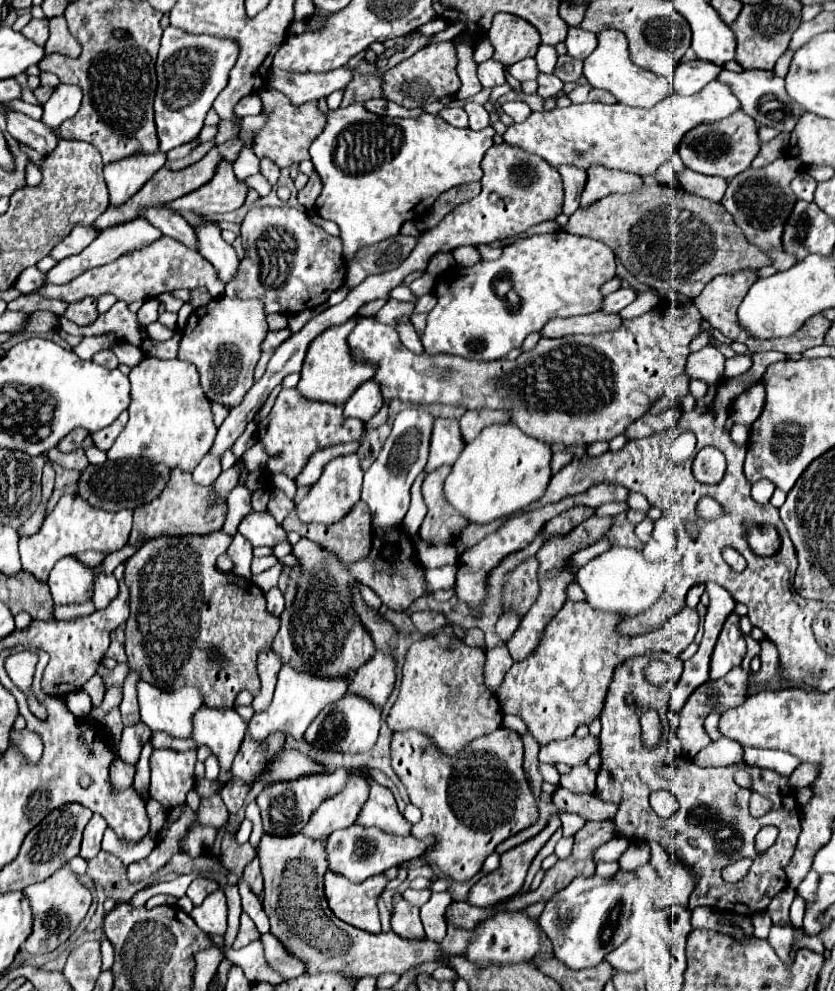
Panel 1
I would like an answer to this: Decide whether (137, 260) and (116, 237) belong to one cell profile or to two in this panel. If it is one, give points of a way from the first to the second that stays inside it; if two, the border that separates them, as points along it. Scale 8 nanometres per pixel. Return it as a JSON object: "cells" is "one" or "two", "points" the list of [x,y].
{"cells":"two","points":[[53,285],[65,285],[94,267],[107,265],[123,254],[138,250],[143,246],[148,246],[150,243],[158,240],[163,234]]}

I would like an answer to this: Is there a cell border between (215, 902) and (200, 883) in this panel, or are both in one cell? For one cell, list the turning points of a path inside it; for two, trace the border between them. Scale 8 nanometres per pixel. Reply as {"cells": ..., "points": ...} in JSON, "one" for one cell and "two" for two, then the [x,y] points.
{"cells":"two","points":[[195,906],[201,905],[204,902],[204,899],[206,899],[206,897],[210,895],[210,893],[213,893],[214,891],[217,891],[220,888]]}

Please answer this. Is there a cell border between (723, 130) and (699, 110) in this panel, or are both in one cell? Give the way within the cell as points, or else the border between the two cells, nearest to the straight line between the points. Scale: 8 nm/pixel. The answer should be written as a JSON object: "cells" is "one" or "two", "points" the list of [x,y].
{"cells":"two","points":[[678,152],[680,143],[682,143],[690,131],[702,126],[704,123],[715,123],[719,120],[730,118],[730,115],[741,110]]}

